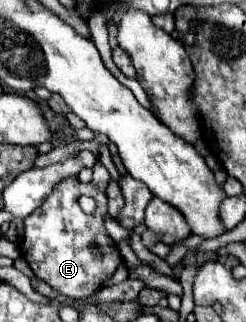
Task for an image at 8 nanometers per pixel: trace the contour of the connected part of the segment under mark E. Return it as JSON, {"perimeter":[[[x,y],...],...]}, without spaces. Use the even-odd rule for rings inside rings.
{"perimeter":[[[101,161],[93,165],[93,179],[89,183],[81,183],[77,177],[67,177],[59,181],[45,203],[37,209],[37,215],[29,215],[23,221],[23,243],[21,253],[23,259],[31,265],[33,273],[49,283],[55,291],[67,297],[87,297],[95,293],[101,283],[121,265],[119,251],[111,245],[113,239],[105,231],[105,215],[107,215],[107,195],[105,189],[109,185],[109,171]],[[81,195],[91,195],[97,199],[97,211],[93,217],[85,215],[77,203]],[[91,241],[97,241],[101,255],[95,255],[89,249]]]}

